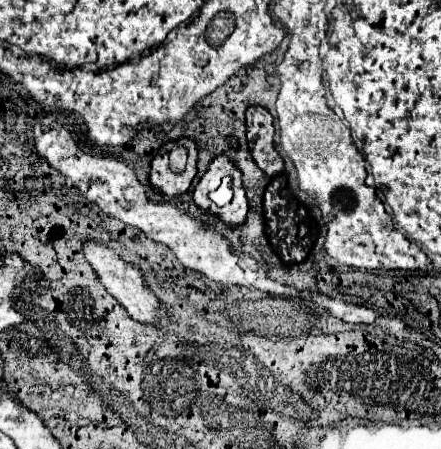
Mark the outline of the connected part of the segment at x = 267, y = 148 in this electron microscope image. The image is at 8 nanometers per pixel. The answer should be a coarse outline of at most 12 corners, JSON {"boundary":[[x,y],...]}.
{"boundary":[[248,107],[250,153],[268,177],[282,173],[274,147],[272,115]]}

